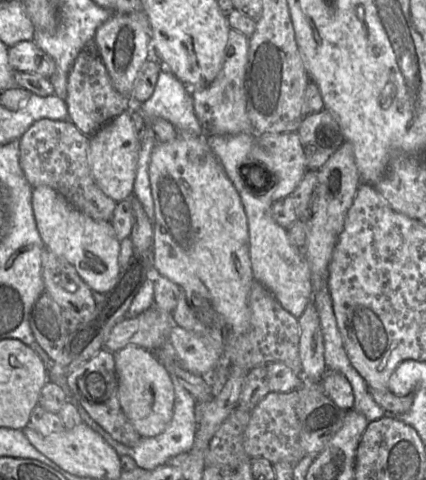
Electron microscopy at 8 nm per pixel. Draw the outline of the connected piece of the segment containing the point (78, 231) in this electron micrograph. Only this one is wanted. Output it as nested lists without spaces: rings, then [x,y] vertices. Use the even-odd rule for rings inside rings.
[[[49,186],[32,189],[32,208],[38,232],[45,246],[71,264],[92,291],[108,293],[114,287],[121,271],[120,241],[111,222],[92,219]]]

